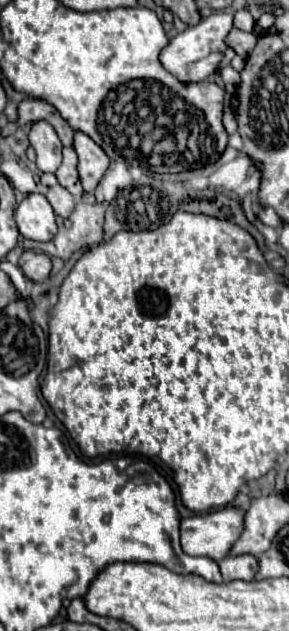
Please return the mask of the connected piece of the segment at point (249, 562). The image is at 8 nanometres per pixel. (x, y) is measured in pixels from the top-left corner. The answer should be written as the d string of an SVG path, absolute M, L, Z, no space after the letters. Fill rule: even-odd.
M243 554L243 556L225 556L219 562L219 568L221 568L221 574L223 574L225 582L253 580L259 564L257 564L257 558L253 558L249 554Z

